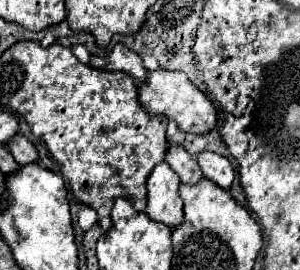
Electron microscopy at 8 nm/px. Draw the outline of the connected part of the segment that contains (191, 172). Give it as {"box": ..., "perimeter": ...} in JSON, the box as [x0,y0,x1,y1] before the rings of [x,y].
{"box":[165,144,203,184],"perimeter":[[[169,144],[167,154],[165,154],[165,162],[179,174],[181,182],[195,184],[203,176],[201,170],[199,170],[197,160],[181,144]]]}

